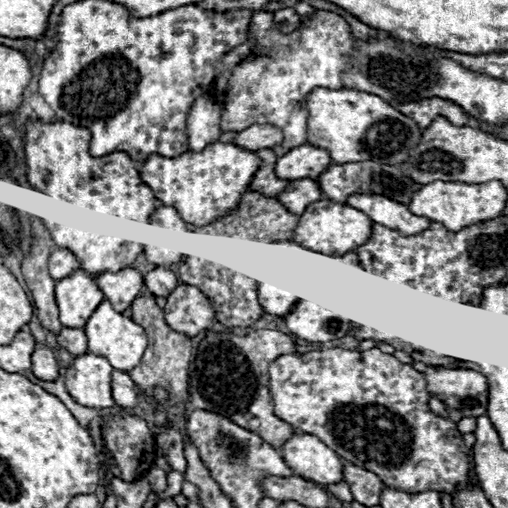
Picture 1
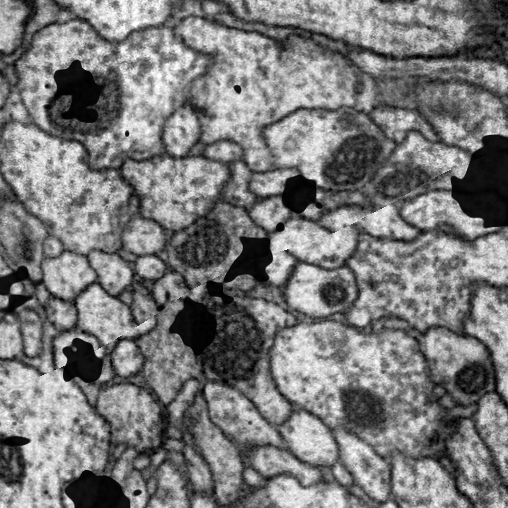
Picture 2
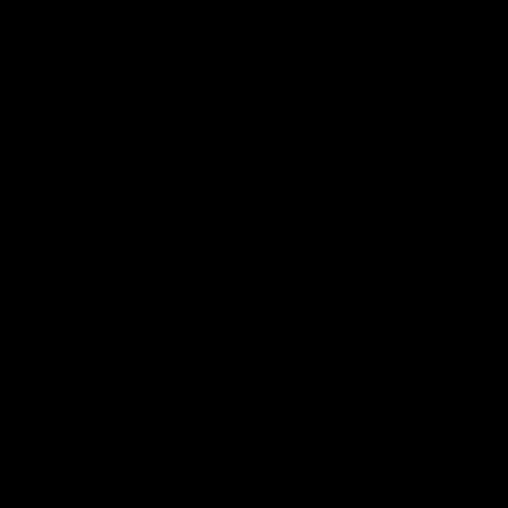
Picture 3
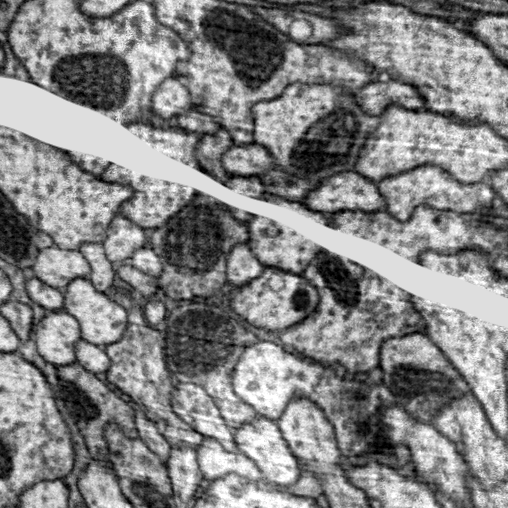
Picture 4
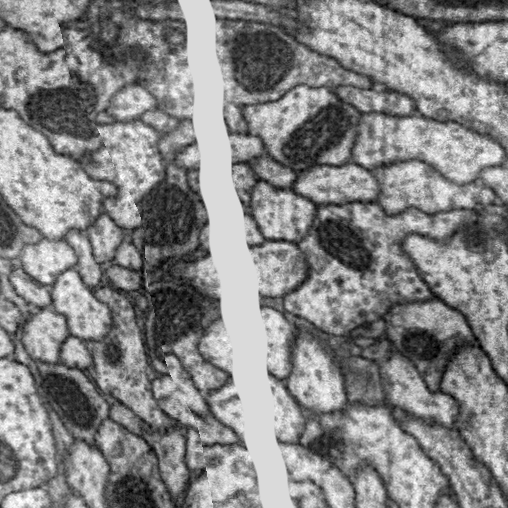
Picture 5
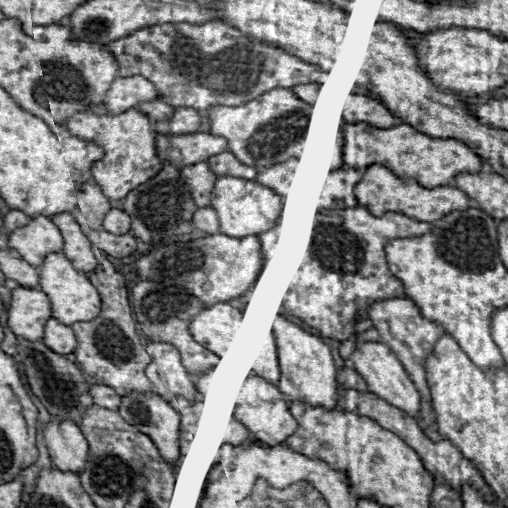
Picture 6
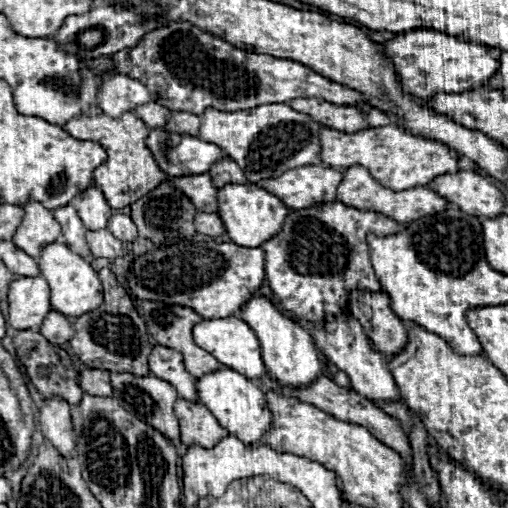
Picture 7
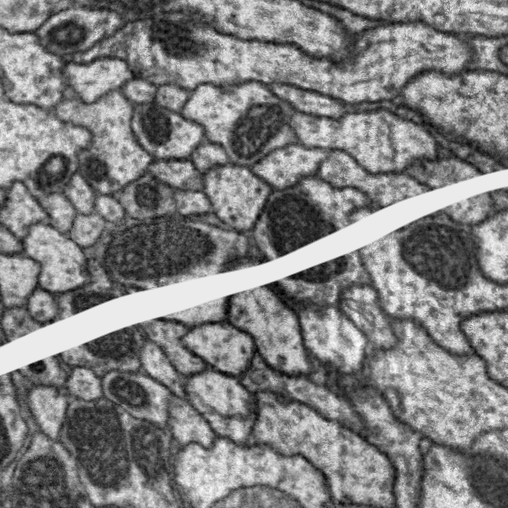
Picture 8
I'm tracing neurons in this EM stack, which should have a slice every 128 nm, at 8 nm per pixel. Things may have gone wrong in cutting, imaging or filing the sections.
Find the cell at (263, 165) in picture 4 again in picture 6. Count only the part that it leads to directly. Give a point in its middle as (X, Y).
(181, 150)

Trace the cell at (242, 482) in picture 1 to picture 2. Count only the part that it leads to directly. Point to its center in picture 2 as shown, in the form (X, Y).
(230, 409)

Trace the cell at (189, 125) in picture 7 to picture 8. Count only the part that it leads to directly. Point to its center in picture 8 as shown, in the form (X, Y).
(171, 97)

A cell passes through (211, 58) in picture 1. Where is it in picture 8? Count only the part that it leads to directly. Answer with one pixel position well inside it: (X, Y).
(29, 75)

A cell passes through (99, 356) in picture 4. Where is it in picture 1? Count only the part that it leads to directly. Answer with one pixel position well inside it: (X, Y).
(125, 392)

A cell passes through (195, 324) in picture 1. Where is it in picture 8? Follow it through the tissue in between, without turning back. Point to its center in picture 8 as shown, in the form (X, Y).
(86, 231)

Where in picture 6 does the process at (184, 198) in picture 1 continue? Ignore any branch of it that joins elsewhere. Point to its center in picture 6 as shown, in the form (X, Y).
(129, 159)

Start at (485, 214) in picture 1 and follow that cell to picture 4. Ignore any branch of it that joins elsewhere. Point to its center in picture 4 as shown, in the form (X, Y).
(424, 186)

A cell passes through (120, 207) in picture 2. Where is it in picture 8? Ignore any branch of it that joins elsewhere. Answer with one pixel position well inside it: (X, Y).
(6, 141)

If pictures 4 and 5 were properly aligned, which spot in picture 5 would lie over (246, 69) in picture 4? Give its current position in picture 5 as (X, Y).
(251, 71)

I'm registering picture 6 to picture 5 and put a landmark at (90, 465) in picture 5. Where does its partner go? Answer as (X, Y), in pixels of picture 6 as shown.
(83, 459)

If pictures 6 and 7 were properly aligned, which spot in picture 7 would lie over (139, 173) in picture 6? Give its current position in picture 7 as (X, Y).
(153, 185)

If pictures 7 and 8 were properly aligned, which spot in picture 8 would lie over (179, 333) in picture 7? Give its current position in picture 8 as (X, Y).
(182, 344)

